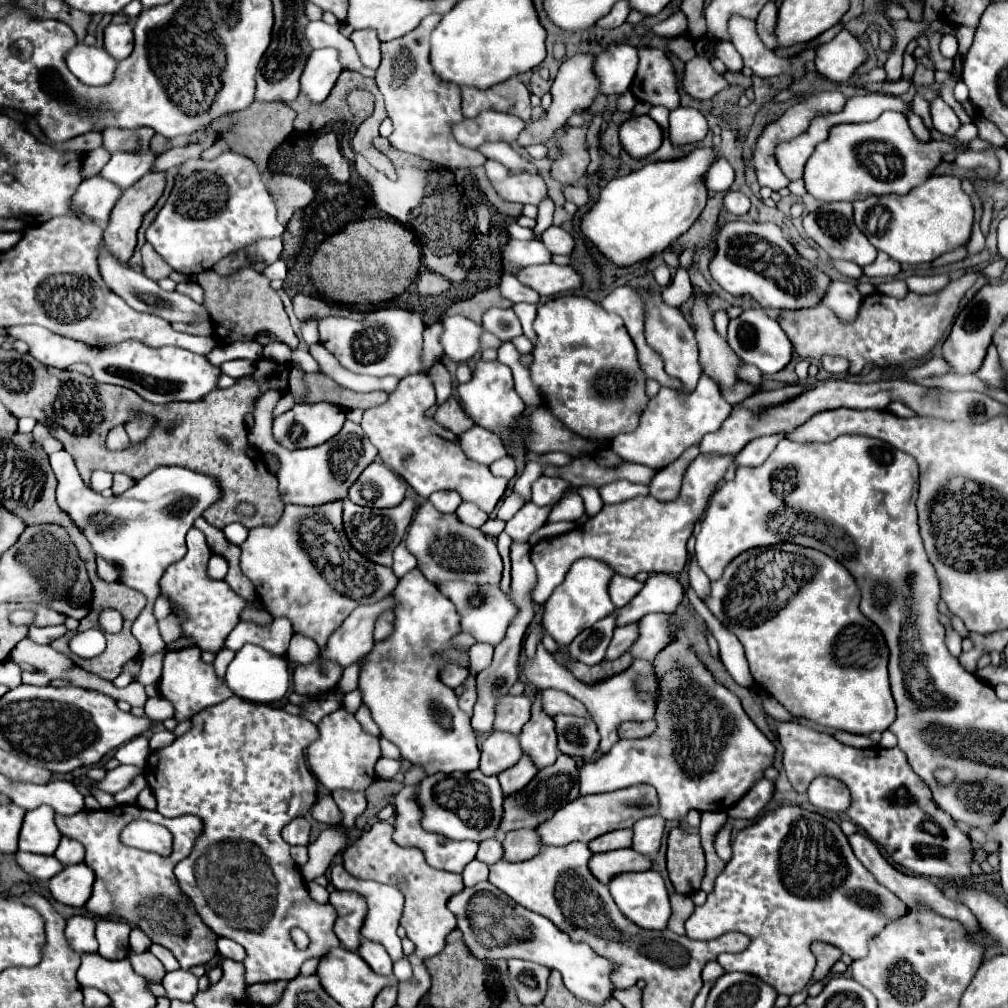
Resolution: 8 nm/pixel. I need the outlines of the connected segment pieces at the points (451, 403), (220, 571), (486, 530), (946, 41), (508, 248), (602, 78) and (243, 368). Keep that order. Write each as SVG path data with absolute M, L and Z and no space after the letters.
M450 397L446 403L438 405L434 417L438 419L438 423L446 425L454 435L462 435L464 431L474 427L472 419L468 419L466 413L460 409L460 403L456 397Z
M212 555L210 557L210 563L208 563L208 575L210 579L224 579L226 577L226 571L228 571L228 563L224 557L218 557L218 555Z
M488 519L482 527L480 527L480 531L484 533L484 535L488 535L488 537L498 537L498 533L504 529L504 521L498 521L498 519Z
M944 34L940 42L940 52L949 59L954 59L958 54L958 41L954 35Z
M510 239L508 243L502 245L500 255L502 255L504 269L508 269L508 271L550 261L550 253L546 251L542 241L516 241L516 239Z
M612 43L608 49L598 53L592 63L592 71L598 79L598 91L602 95L626 93L636 73L636 47L628 43Z
M226 361L220 365L224 375L230 375L232 378L241 378L254 371L255 363L252 361Z

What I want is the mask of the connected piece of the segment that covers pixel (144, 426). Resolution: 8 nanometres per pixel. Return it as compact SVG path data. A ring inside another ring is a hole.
M132 417L126 423L126 433L130 437L132 443L139 443L142 439L148 437L150 429L152 429L152 417Z

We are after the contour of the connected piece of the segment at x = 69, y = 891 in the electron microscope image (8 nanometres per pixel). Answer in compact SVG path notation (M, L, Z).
M78 863L76 867L64 867L50 879L50 895L54 901L68 907L82 907L92 893L92 871Z

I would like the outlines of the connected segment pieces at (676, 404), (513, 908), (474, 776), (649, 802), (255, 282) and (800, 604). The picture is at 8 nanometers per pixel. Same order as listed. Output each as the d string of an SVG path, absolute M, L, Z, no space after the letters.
M708 375L700 377L698 387L690 395L680 395L674 389L662 387L660 393L650 399L646 411L640 417L638 427L630 433L622 433L622 435L614 437L610 447L624 461L662 469L662 467L670 465L672 461L676 461L688 447L698 445L706 433L716 431L720 427L720 423L730 415L732 407L726 401L722 405L722 401L716 397L722 397L720 389L718 389L716 381Z
M488 881L456 893L448 901L448 909L454 913L458 929L464 933L464 943L474 959L524 959L544 965L562 975L566 989L580 1003L604 1005L612 997L616 987L610 975L612 971L616 971L616 965L610 959L600 957L592 947L588 947L588 943L572 943L572 939L564 931L560 931L550 919L520 907Z
M470 771L468 775L430 775L424 777L418 787L418 803L422 805L424 819L422 827L426 831L444 835L454 841L484 841L500 839L500 821L504 813L504 795L496 777L486 777L480 771Z
M636 785L626 787L612 793L600 793L600 795L584 795L568 805L554 811L554 815L546 821L542 821L536 827L536 833L540 837L542 845L568 845L572 841L588 843L596 839L598 835L616 831L616 829L628 829L632 823L636 823L642 817L658 815L658 795L654 787L648 785Z
M244 267L232 275L222 277L214 271L204 271L196 277L196 281L204 287L206 299L203 305L210 309L214 333L222 345L234 341L252 341L260 331L274 333L282 343L292 349L298 347L298 337L292 331L291 323L278 293L270 287L270 281L264 279L258 271Z
M796 543L748 549L728 563L718 581L710 583L710 593L704 603L744 645L756 685L784 705L794 719L802 717L822 727L854 735L886 731L896 719L896 705L888 683L888 649L884 637L878 627L860 613L860 591L852 575L828 555Z

